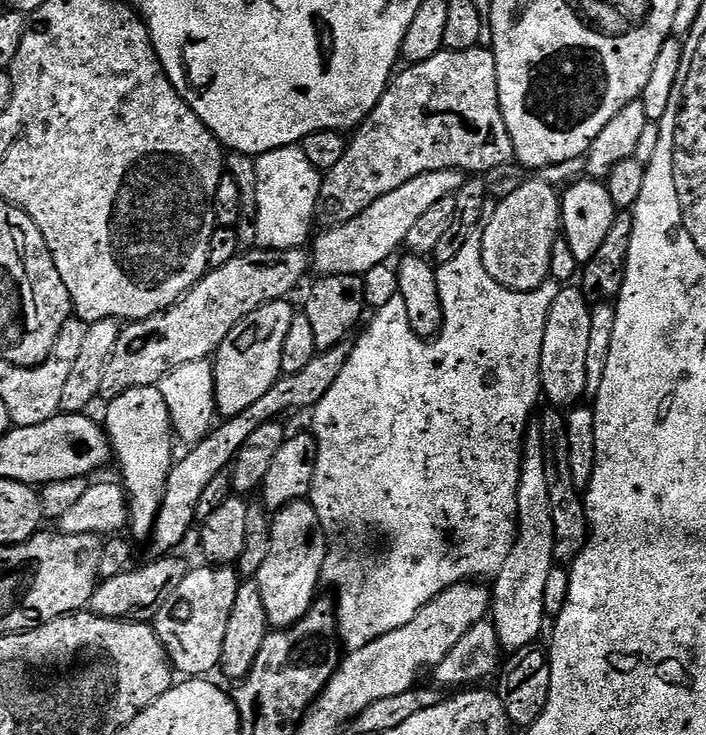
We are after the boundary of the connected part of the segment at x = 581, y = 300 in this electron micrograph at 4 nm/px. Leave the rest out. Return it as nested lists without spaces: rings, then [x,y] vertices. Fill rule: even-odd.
[[[572,286],[561,287],[558,298],[554,298],[554,306],[550,306],[540,363],[540,386],[543,395],[549,405],[561,410],[579,405],[583,401],[580,399],[588,392],[586,354],[590,351],[590,324],[593,309],[593,305],[588,304],[589,297],[579,287],[578,289],[568,287]]]

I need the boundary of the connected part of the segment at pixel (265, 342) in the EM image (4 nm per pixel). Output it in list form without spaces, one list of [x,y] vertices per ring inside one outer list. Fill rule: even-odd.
[[[287,299],[265,304],[259,312],[251,312],[214,354],[216,370],[216,406],[219,415],[234,417],[254,406],[268,385],[274,387],[281,379],[284,362],[283,346],[290,334],[294,310]]]

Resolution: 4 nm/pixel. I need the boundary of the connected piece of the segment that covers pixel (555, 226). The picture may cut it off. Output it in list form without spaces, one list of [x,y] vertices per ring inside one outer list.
[[[528,180],[525,184],[518,185],[493,212],[491,209],[482,228],[480,245],[482,246],[482,262],[486,266],[490,278],[494,278],[494,282],[498,282],[503,288],[509,288],[515,292],[533,292],[549,283],[552,274],[552,255],[562,236],[561,199],[561,193],[555,192],[546,181]]]

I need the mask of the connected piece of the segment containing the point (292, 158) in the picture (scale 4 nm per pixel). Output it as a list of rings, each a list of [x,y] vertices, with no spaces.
[[[287,144],[284,148],[263,152],[261,156],[255,157],[254,164],[256,164],[255,243],[261,249],[274,252],[284,252],[288,248],[304,248],[307,245],[308,235],[310,235],[309,240],[313,235],[312,219],[318,216],[322,183],[321,169],[315,167],[303,147],[295,144]]]

